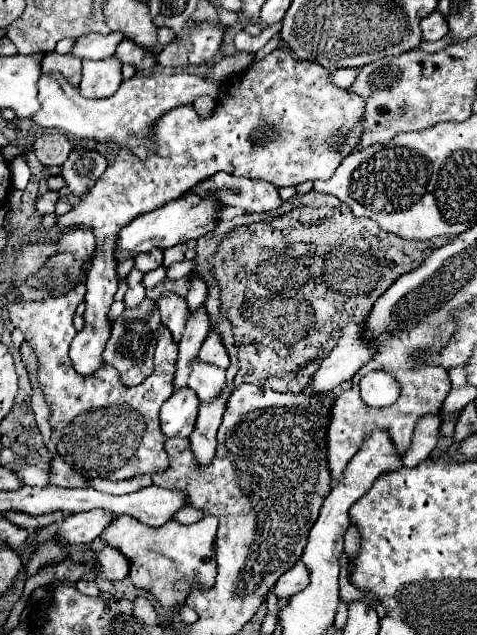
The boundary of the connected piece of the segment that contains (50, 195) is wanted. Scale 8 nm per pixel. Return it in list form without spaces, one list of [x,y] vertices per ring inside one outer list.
[[[47,190],[39,200],[37,200],[37,214],[51,214],[55,212],[55,204],[59,200],[57,190]]]

